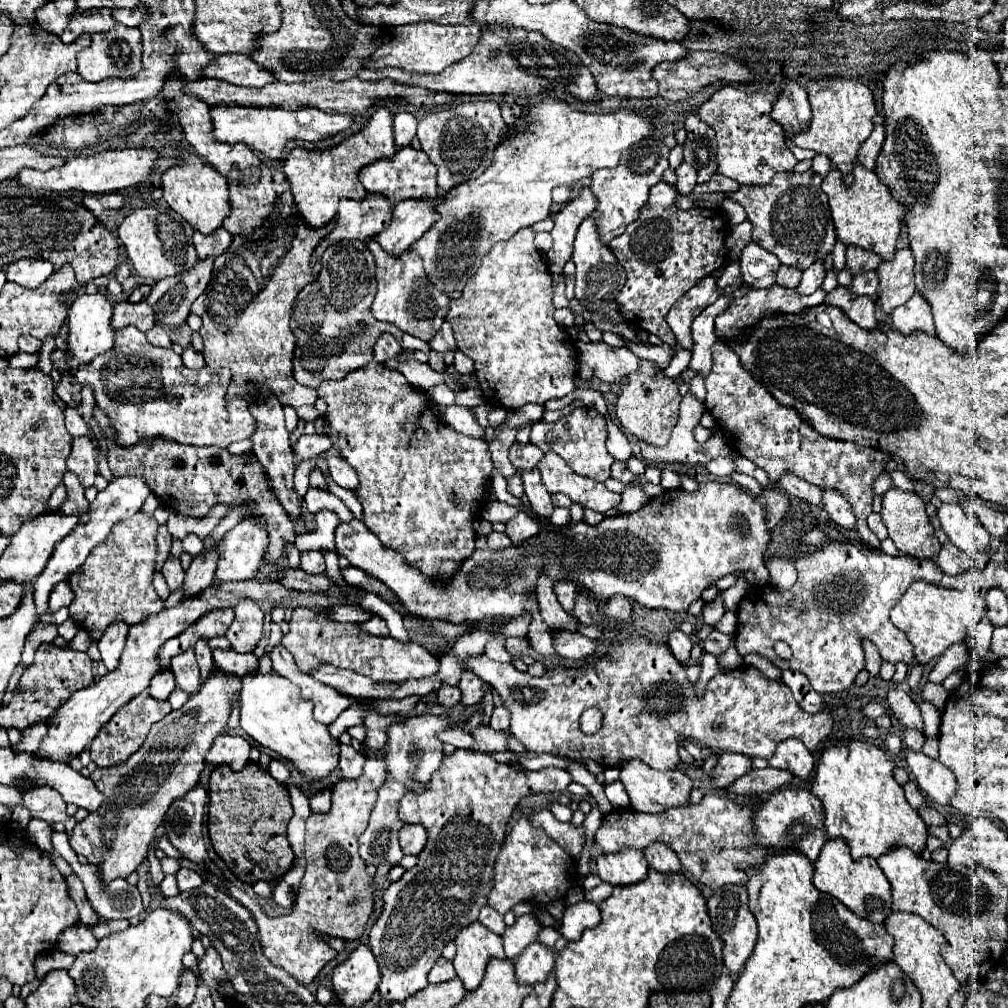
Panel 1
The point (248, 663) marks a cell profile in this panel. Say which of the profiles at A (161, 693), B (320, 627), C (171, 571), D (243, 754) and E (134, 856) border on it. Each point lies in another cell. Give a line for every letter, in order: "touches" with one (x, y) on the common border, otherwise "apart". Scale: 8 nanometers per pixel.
A: apart
B: apart
C: apart
D: apart
E: touches (227, 674)

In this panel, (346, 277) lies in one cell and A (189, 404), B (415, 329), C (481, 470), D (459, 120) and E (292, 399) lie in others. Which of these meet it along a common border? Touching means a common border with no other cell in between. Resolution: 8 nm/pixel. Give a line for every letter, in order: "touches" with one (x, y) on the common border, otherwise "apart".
A: apart
B: touches (376, 284)
C: touches (345, 376)
D: apart
E: touches (295, 334)

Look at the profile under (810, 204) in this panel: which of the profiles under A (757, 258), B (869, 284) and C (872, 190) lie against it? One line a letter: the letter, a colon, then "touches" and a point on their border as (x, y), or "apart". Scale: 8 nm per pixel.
A: touches (767, 251)
B: apart
C: touches (829, 209)

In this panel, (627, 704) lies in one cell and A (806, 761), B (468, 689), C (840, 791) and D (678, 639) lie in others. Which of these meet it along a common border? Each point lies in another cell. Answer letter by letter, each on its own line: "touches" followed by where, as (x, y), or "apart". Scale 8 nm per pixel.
A: touches (787, 740)
B: touches (475, 675)
C: touches (826, 746)
D: touches (673, 656)

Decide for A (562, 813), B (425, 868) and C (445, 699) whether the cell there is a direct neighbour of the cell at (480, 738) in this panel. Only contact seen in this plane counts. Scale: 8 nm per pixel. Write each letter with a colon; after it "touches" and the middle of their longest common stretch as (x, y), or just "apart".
A: apart
B: touches (478, 751)
C: apart

